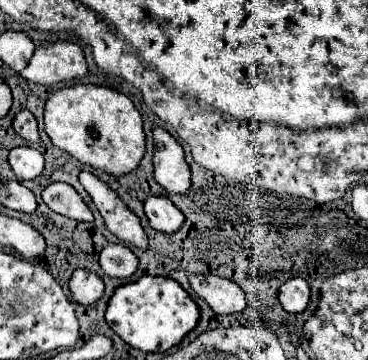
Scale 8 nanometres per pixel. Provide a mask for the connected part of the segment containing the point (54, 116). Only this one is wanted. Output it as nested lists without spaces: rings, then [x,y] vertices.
[[[76,83],[52,91],[44,105],[44,127],[56,147],[116,177],[134,171],[146,149],[140,113],[124,93],[110,87]]]

